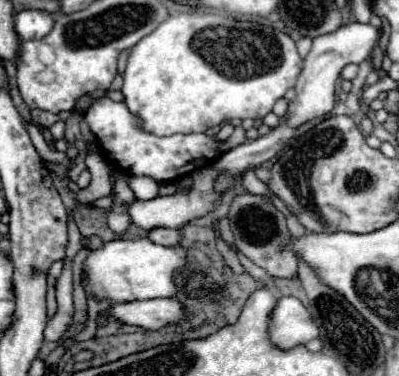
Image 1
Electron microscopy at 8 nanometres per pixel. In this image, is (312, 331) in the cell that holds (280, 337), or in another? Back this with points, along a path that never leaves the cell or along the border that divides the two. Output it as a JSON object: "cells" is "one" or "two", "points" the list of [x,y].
{"cells":"one","points":[[294,330]]}

